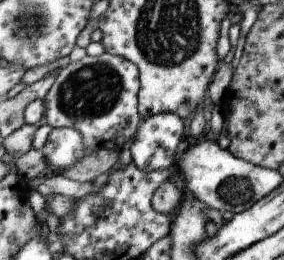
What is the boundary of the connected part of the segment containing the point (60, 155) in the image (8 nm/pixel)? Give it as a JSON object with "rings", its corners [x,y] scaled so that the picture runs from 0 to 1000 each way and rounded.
{"rings":[[[187,492],[144,581],[162,604],[169,642],[183,658],[204,658],[204,669],[225,665],[232,650],[246,650],[254,635],[289,619],[296,596],[306,596],[289,512],[254,492]]]}

